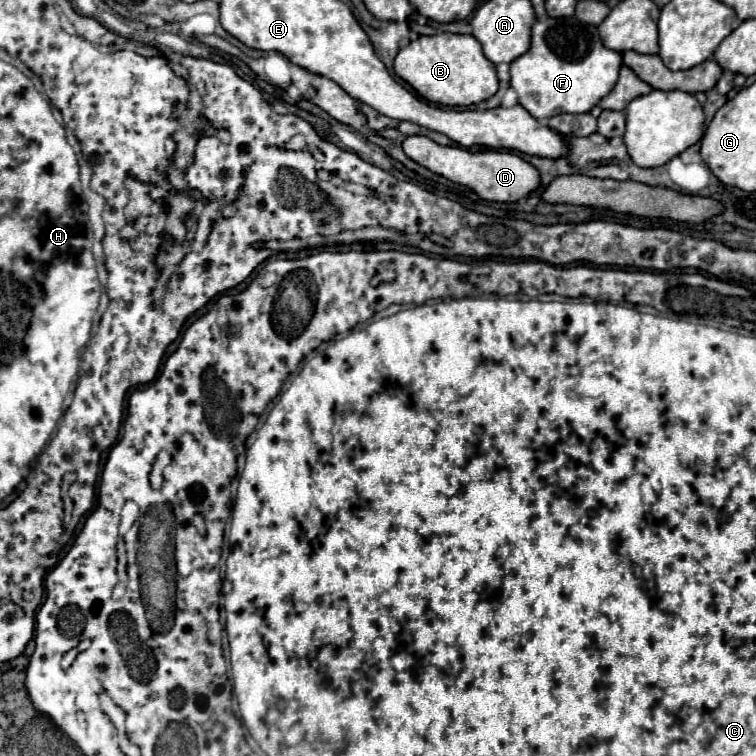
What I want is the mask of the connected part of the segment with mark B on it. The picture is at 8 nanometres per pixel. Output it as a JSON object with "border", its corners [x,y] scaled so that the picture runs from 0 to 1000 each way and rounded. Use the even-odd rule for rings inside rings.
{"border":[[[586,42],[575,48],[554,48],[528,66],[520,93],[546,114],[554,127],[586,140],[626,140],[649,130],[660,116],[655,85],[639,74],[636,58],[626,48],[612,45]]]}

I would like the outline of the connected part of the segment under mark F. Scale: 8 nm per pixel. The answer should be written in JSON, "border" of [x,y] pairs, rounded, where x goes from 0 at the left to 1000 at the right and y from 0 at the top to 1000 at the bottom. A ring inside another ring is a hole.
{"border":[[[724,24],[710,26],[702,37],[702,63],[676,82],[676,116],[687,127],[687,138],[710,159],[724,159],[729,153],[753,148],[771,151],[779,148],[798,127],[808,122],[816,108],[821,90],[821,71],[813,66],[803,66],[790,45],[790,37],[782,32],[771,32],[763,24]]]}

